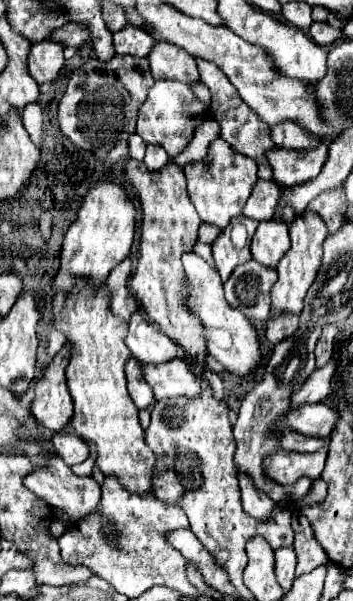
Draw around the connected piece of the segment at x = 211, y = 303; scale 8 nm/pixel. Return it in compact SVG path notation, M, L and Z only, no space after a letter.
M184 253L182 263L186 271L186 281L188 285L192 285L190 289L194 291L194 301L188 301L188 309L192 311L192 315L196 315L202 321L202 327L206 331L206 351L210 351L210 355L216 361L220 361L226 371L234 375L248 375L262 361L256 329L248 319L244 319L244 315L240 315L240 311L232 309L226 303L222 281L214 267L210 267L196 253Z

